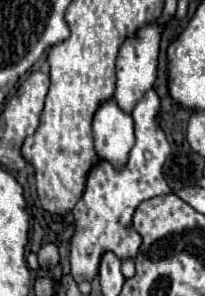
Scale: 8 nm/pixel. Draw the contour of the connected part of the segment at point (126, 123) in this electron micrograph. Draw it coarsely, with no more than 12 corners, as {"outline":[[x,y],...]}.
{"outline":[[105,100],[95,112],[99,158],[117,168],[135,144],[133,118]]}

